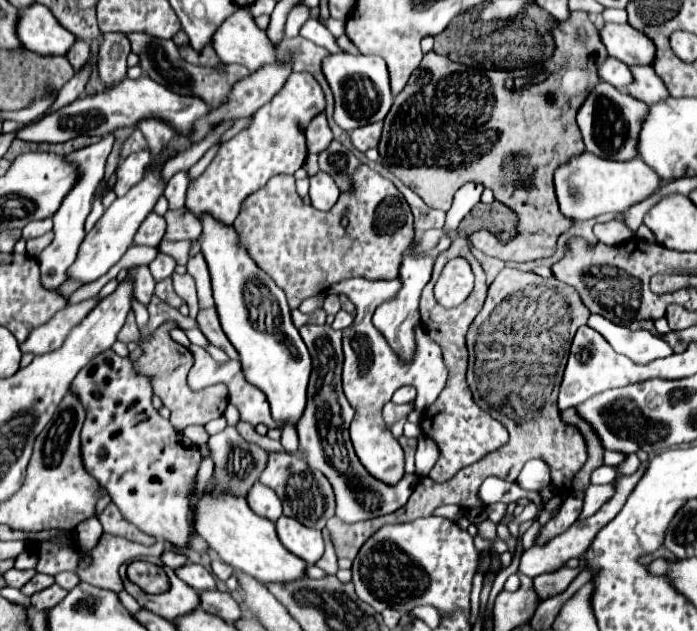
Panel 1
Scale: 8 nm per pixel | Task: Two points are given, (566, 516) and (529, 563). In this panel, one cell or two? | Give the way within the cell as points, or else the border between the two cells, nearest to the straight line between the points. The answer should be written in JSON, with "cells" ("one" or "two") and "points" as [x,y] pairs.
{"cells":"two","points":[[534,546],[549,544],[553,537],[564,533],[578,520]]}

